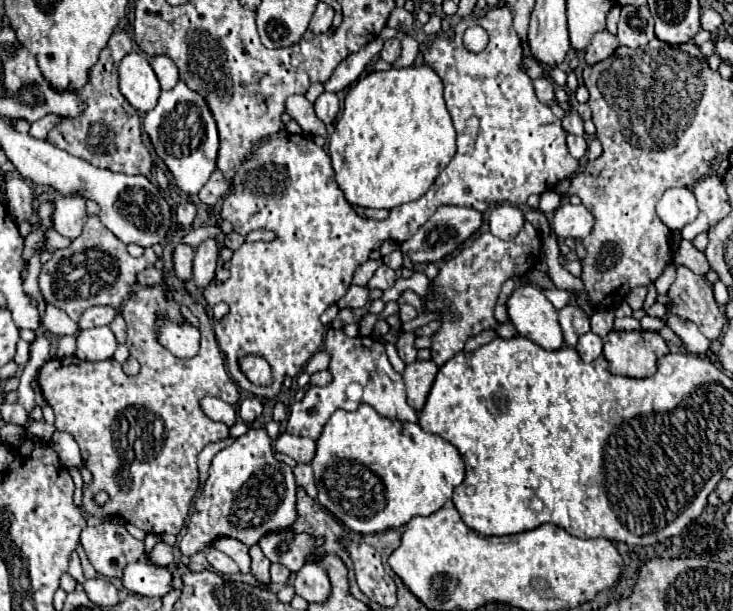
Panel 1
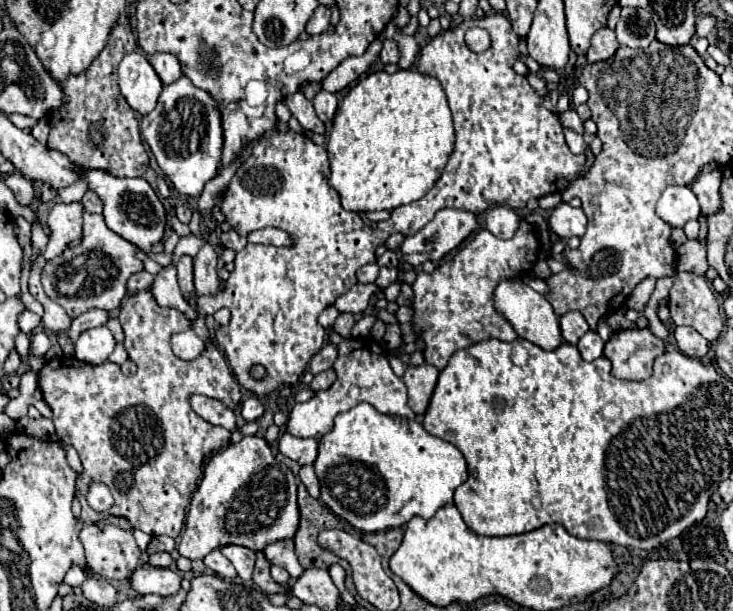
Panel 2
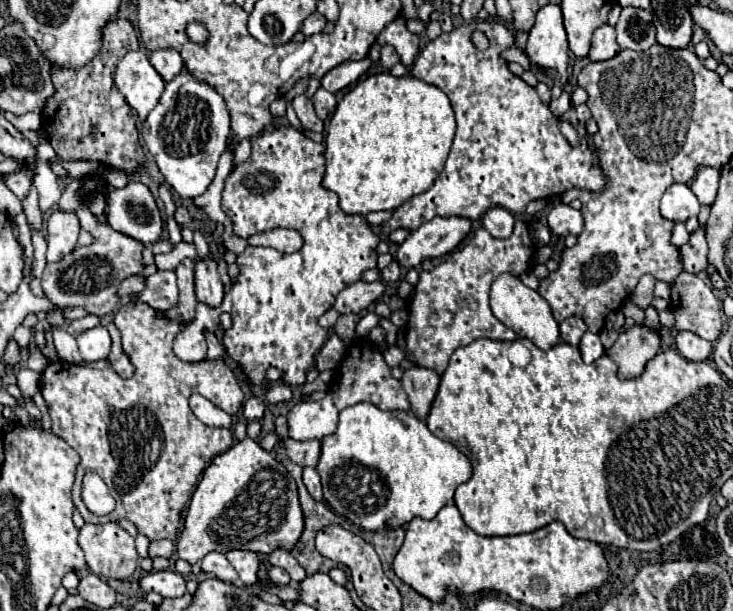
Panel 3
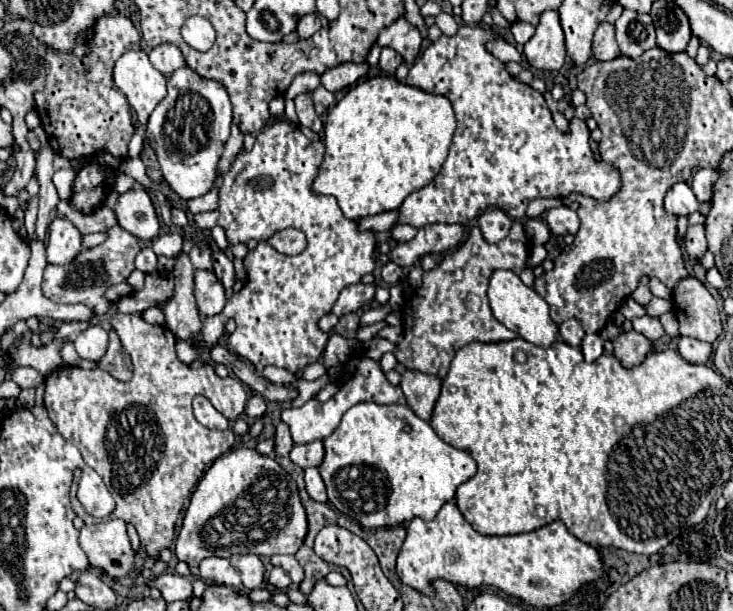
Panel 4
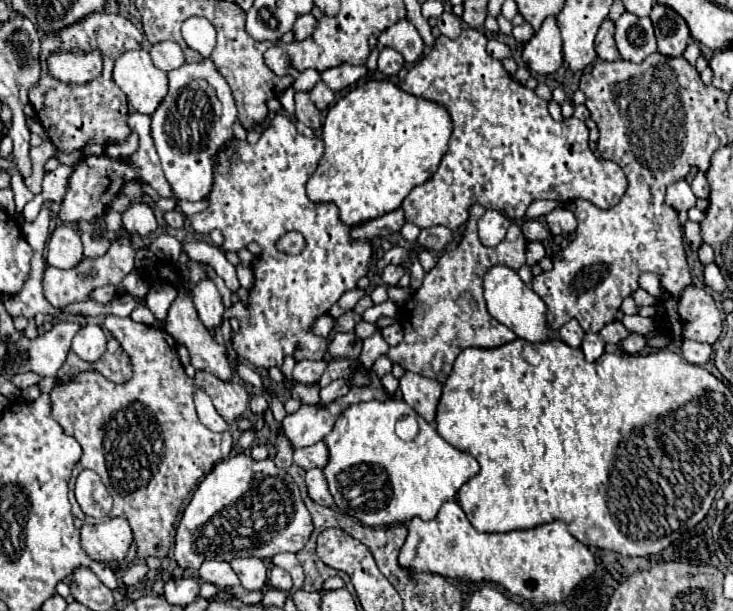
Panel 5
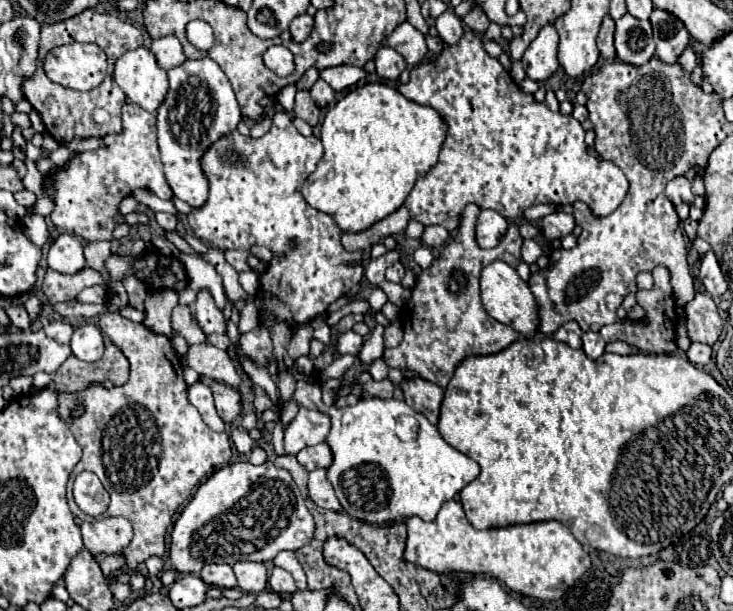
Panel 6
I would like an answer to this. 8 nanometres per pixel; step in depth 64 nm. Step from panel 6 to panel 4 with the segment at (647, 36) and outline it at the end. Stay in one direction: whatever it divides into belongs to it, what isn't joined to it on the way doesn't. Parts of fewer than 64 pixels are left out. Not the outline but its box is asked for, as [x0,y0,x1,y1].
[616,10,656,58]

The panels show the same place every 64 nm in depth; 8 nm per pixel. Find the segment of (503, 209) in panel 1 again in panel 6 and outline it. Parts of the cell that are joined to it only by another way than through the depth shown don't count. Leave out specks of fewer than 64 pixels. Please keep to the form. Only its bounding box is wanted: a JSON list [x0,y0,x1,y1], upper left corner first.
[476,210,508,248]

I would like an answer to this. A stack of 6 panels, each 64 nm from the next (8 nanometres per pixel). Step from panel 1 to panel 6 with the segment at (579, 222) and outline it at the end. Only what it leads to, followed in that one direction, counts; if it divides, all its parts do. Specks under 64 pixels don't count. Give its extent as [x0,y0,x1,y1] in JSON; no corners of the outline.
[542,210,576,240]

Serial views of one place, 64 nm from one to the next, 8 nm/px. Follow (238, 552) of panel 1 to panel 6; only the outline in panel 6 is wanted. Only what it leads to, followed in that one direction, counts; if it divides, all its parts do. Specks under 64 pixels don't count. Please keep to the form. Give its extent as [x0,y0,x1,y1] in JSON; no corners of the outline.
[232,562,268,594]

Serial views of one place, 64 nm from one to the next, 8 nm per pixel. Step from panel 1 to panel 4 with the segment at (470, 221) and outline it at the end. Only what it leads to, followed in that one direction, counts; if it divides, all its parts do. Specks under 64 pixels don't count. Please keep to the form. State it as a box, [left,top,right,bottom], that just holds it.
[390,224,464,266]

